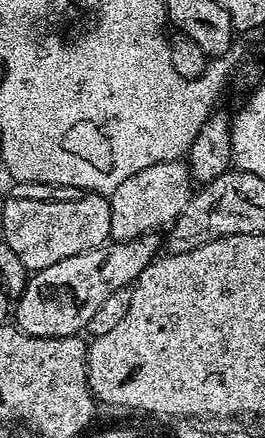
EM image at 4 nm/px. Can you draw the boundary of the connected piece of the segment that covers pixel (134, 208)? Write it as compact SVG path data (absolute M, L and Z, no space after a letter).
M184 160L164 161L143 167L143 171L131 175L131 179L123 179L123 183L119 183L109 197L110 238L113 241L130 241L145 233L164 230L173 224L183 207L187 207L194 192L195 182Z

